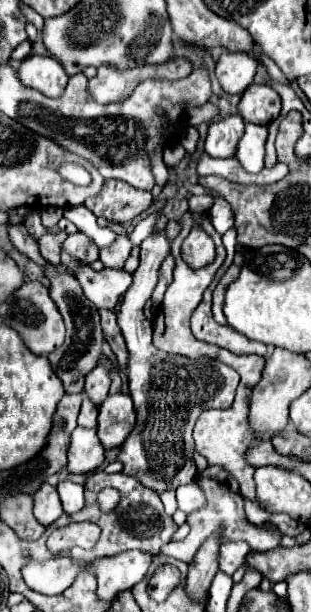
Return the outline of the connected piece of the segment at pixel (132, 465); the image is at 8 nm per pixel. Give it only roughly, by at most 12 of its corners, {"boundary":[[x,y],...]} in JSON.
{"boundary":[[144,239],[116,311],[138,413],[118,461],[162,493],[196,477],[192,427],[232,405],[222,361],[162,353],[144,305],[170,253]]}

